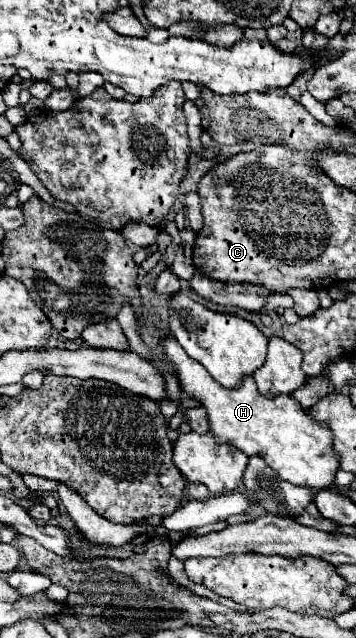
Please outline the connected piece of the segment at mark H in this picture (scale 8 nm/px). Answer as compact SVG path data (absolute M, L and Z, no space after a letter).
M164 336L160 346L178 378L180 390L198 400L200 406L208 412L210 432L214 434L216 442L232 444L248 456L262 456L280 478L296 486L322 490L334 484L334 472L340 468L340 464L332 452L332 432L324 428L324 424L310 420L306 410L300 408L292 396L262 396L256 390L252 376L246 376L238 388L224 388L182 350L174 336Z

